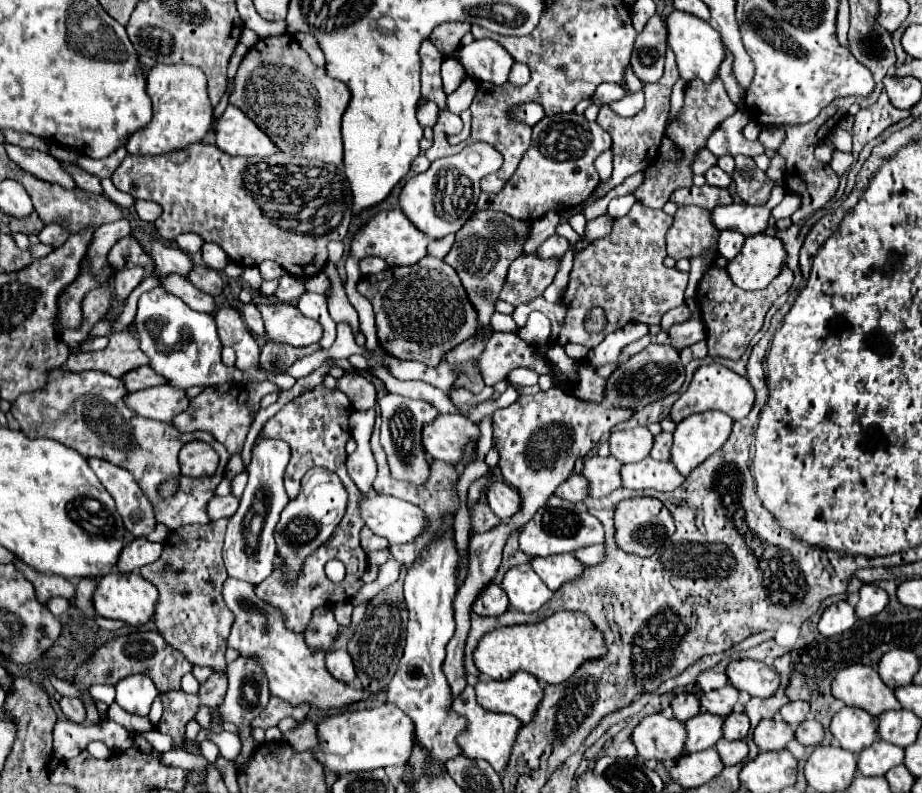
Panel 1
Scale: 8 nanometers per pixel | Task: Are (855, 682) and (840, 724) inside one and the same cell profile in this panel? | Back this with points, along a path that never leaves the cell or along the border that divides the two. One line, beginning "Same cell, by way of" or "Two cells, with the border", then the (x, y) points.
Two cells, with the border (841, 705), (864, 709), (865, 711), (867, 711), (867, 713), (870, 713), (874, 718)

